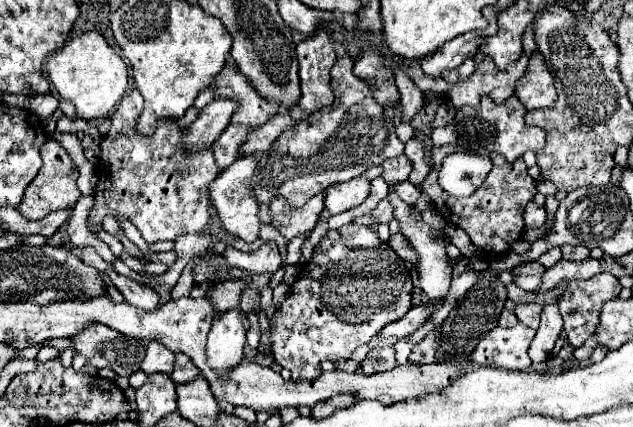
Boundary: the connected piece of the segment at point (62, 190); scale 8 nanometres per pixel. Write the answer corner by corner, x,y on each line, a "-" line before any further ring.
46,140
42,144
42,168
36,174
36,178
30,182
30,186
26,188
26,194
22,198
22,204
18,206
20,214
26,216
28,220
42,220
44,216
48,216
48,212
54,210
64,210
64,208
72,208
80,196
78,190
78,166
70,160
70,156
66,154
66,150
60,146
58,140

